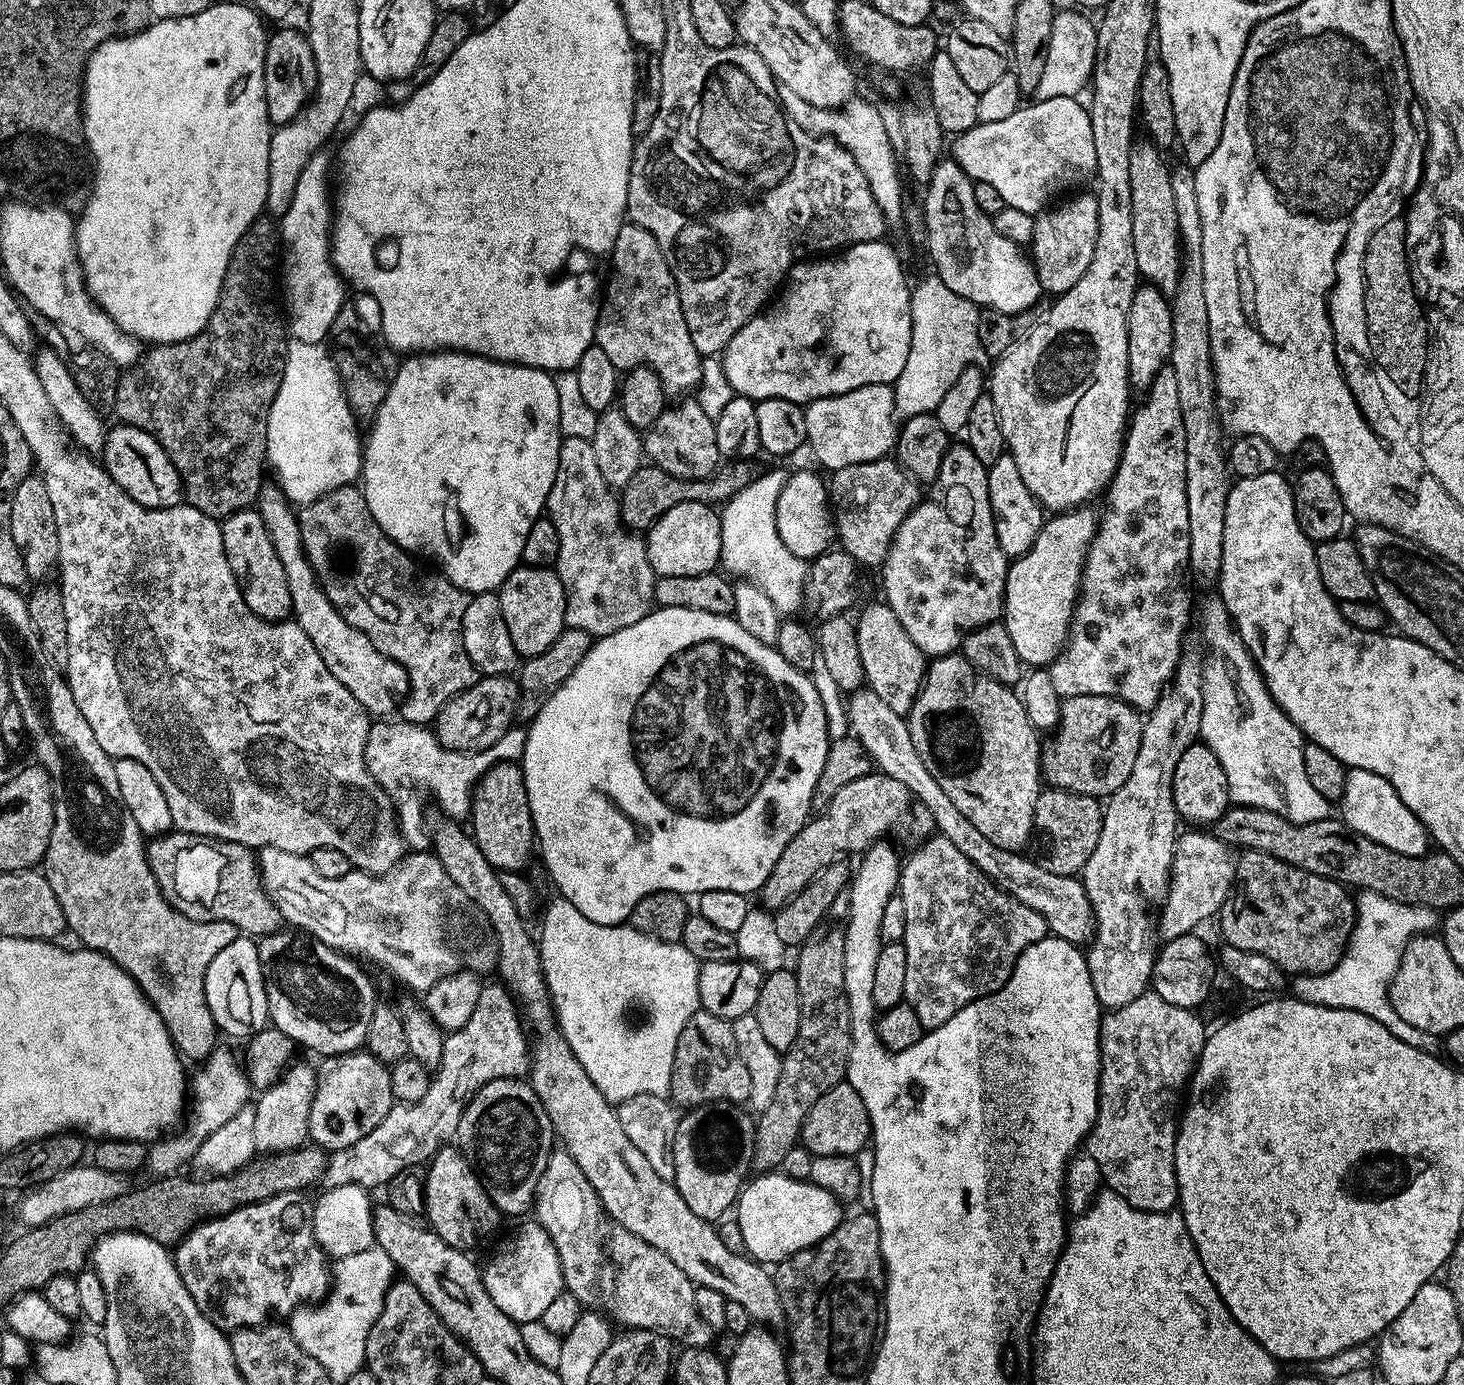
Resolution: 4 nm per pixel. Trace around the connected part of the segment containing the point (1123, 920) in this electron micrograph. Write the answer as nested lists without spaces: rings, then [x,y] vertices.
[[[1191,650],[1185,651],[1160,701],[1147,713],[1130,778],[1103,805],[1104,821],[1098,846],[1094,846],[1094,854],[1090,854],[1082,873],[1092,916],[1096,919],[1096,931],[1087,945],[1086,959],[1094,994],[1104,1010],[1134,1002],[1134,998],[1149,991],[1152,983],[1156,956],[1154,948],[1152,952],[1154,916],[1148,913],[1148,892],[1163,893],[1168,886],[1178,839],[1178,817],[1172,801],[1174,766],[1178,766],[1178,758],[1186,754],[1191,744],[1197,743],[1200,735],[1203,677],[1201,657]]]

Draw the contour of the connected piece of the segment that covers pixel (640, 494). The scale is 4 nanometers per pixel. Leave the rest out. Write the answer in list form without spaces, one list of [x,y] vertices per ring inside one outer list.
[[[642,466],[636,471],[634,478],[630,478],[630,482],[626,482],[626,486],[619,489],[620,518],[624,521],[625,528],[629,530],[647,530],[659,516],[670,510],[670,506],[678,502],[703,500],[705,504],[716,506],[730,499],[741,487],[742,479],[740,480],[736,472],[720,470],[715,476],[709,476],[706,480],[682,480],[679,476],[672,476],[661,468]]]

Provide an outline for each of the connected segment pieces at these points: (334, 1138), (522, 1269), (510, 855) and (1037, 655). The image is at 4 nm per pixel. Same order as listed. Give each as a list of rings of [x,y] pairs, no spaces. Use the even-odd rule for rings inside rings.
[[[367,1050],[329,1056],[319,1062],[320,1073],[314,1076],[316,1092],[308,1105],[308,1134],[311,1143],[337,1152],[346,1146],[354,1146],[358,1138],[366,1138],[366,1134],[386,1118],[394,1103],[390,1068]]]
[[[535,1222],[522,1225],[509,1240],[502,1241],[500,1249],[489,1258],[488,1265],[483,1265],[482,1275],[486,1294],[490,1294],[494,1306],[498,1306],[502,1314],[506,1314],[521,1326],[532,1324],[535,1320],[536,1323],[543,1321],[546,1310],[550,1308],[550,1302],[554,1302],[554,1298],[558,1298],[565,1291],[562,1264],[558,1262],[558,1250],[550,1234],[546,1234],[541,1224]]]
[[[508,760],[491,768],[492,765],[481,775],[470,800],[470,832],[480,853],[493,868],[501,873],[520,872],[528,855],[534,852],[532,811],[524,785],[524,769],[519,763],[511,764]]]
[[[1081,506],[1053,515],[1045,519],[1031,550],[1009,563],[1002,622],[1010,634],[1010,642],[1014,642],[1014,650],[1018,650],[1021,665],[1047,666],[1068,643],[1072,611],[1080,598],[1084,563],[1097,527],[1098,512],[1092,506]]]

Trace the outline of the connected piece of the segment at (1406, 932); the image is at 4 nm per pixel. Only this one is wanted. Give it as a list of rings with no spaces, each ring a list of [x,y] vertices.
[[[1357,891],[1354,899],[1356,925],[1348,939],[1348,949],[1344,951],[1344,956],[1328,972],[1295,977],[1290,984],[1291,990],[1293,988],[1296,991],[1293,992],[1295,999],[1327,1008],[1358,1010],[1374,1018],[1374,1022],[1382,1022],[1382,1026],[1386,1026],[1394,1038],[1406,1042],[1406,1046],[1414,1046],[1423,1052],[1439,1053],[1442,1048],[1441,1037],[1402,1022],[1388,997],[1388,985],[1396,976],[1406,946],[1417,934],[1431,933],[1435,924],[1437,927],[1437,909],[1423,908],[1417,904],[1400,904],[1397,900],[1373,892]]]

